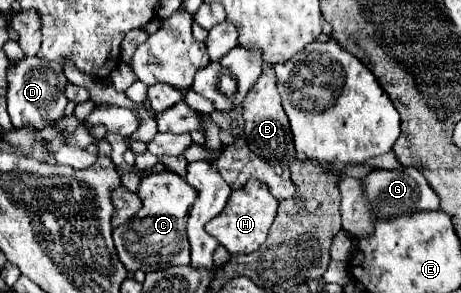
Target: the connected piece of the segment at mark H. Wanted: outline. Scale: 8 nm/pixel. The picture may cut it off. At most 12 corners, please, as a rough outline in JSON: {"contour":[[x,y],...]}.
{"contour":[[253,179],[205,229],[229,253],[265,243],[277,199]]}

